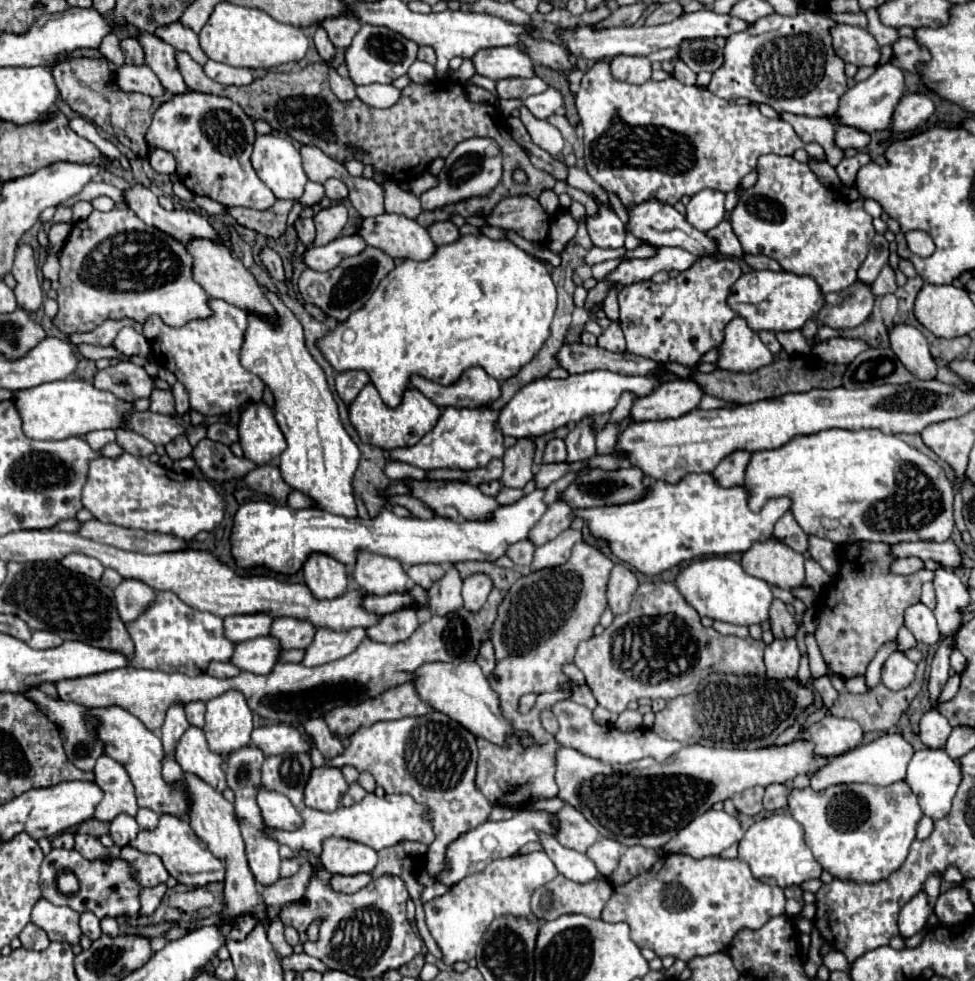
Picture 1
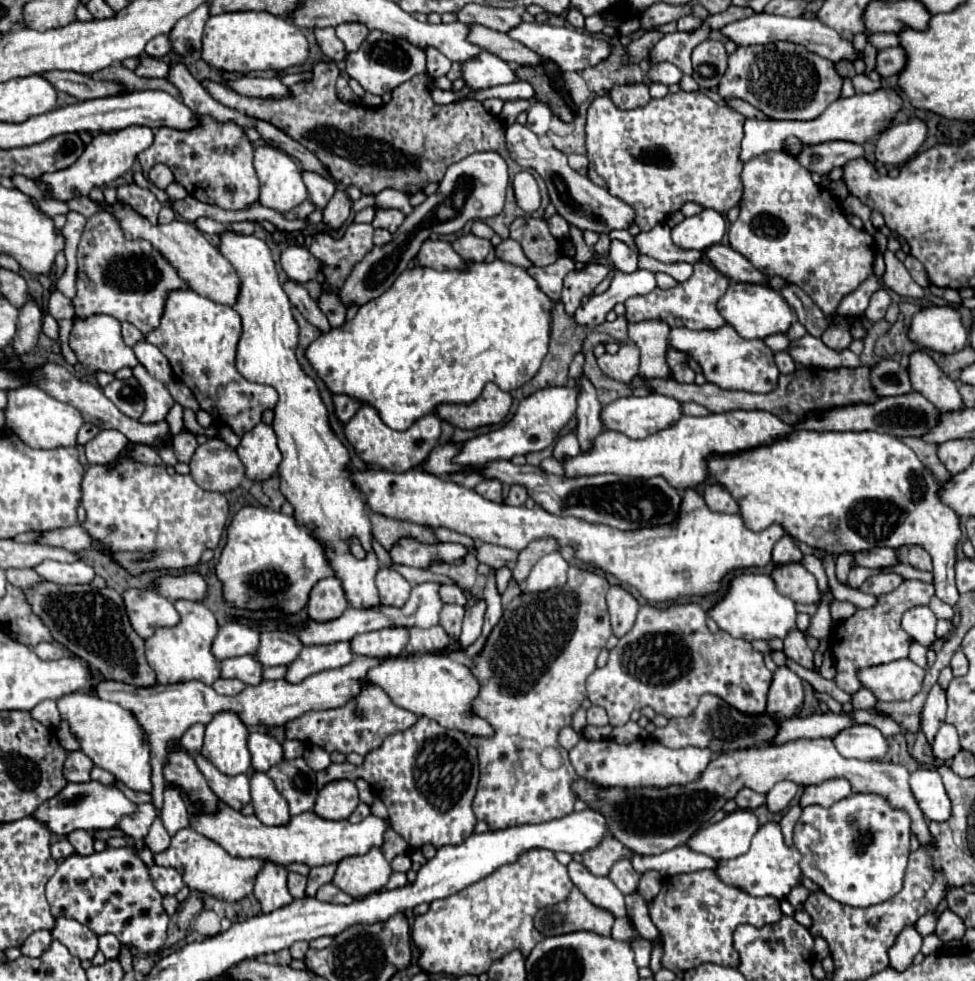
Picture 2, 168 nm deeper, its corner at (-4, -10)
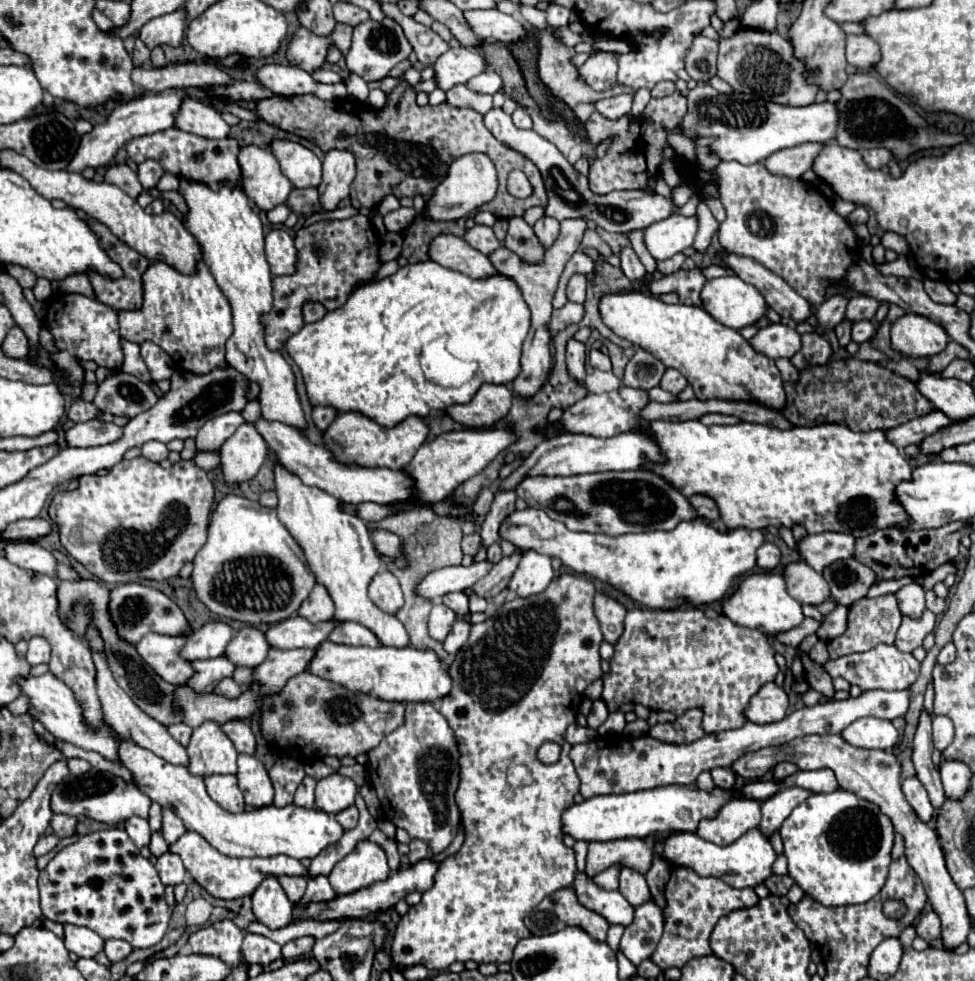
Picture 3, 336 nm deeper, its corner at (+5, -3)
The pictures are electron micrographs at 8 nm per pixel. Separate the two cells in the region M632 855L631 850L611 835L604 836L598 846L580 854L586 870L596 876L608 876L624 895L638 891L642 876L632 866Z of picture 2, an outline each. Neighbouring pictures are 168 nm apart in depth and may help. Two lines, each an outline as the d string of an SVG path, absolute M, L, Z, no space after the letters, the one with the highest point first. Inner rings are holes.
M611 835L604 836L598 846L580 854L585 869L596 876L608 876L615 862L620 861L620 858L631 858L632 855L631 850L622 846L621 842Z
M620 858L613 864L609 872L609 880L617 886L624 895L633 894L638 891L641 874L633 868L631 858Z

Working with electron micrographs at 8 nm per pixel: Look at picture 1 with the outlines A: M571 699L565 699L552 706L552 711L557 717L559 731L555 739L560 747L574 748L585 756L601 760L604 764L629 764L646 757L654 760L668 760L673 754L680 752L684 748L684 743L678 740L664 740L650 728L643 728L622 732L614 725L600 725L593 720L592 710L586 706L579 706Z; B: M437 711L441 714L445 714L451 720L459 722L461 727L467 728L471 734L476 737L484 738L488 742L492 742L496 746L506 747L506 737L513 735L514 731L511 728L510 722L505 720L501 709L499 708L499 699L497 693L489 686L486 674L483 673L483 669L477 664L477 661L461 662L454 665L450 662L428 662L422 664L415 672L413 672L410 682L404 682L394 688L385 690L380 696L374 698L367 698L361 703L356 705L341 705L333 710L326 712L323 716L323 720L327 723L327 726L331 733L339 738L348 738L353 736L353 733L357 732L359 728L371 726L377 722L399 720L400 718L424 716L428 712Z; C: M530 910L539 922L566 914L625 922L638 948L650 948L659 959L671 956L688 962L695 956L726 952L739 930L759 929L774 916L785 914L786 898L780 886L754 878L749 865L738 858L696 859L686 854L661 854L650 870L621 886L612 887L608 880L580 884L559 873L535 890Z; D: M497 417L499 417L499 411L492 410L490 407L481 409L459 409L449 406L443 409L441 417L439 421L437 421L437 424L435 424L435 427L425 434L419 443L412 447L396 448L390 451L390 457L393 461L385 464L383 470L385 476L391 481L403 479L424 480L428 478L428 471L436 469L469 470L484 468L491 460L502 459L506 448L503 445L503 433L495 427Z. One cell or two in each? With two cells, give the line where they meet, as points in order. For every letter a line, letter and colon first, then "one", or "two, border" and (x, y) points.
A: one
B: two, border (410, 682), (413, 684), (416, 695), (434, 710)
C: two, border (613, 887), (607, 903), (601, 911), (601, 918)
D: two, border (393, 461), (397, 459), (427, 471)

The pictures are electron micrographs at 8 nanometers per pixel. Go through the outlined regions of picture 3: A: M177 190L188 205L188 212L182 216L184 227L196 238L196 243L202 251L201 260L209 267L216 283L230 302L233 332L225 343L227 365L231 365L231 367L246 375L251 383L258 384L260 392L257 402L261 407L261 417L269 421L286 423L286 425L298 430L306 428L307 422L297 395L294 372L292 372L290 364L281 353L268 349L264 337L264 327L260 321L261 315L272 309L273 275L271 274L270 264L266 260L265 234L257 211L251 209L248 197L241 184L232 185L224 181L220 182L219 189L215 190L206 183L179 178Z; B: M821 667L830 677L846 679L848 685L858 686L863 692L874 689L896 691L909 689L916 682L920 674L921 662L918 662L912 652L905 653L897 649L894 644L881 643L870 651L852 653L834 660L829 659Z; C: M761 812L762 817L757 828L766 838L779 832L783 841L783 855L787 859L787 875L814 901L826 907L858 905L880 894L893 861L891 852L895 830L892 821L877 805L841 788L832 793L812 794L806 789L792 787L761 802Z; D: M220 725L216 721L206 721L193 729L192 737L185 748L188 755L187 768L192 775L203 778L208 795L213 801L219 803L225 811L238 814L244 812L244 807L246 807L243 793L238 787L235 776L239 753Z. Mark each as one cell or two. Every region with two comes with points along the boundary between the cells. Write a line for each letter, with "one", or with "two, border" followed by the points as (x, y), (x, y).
A: one
B: one
C: two, border (813, 794), (802, 800), (789, 813), (779, 826), (779, 831)
D: two, border (234, 774), (208, 774), (203, 778)

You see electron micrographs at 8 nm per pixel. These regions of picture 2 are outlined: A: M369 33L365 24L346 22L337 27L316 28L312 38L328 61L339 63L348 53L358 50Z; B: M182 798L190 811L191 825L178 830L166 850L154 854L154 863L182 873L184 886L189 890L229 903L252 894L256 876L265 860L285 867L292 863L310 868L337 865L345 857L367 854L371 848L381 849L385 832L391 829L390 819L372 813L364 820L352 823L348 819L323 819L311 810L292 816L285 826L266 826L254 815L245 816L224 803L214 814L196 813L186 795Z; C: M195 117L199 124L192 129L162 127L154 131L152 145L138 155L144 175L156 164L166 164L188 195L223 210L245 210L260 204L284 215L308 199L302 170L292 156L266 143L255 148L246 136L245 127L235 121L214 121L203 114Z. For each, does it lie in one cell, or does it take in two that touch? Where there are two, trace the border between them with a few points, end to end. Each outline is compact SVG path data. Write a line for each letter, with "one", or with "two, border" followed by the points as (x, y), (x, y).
A: two, border (335, 27), (336, 37), (343, 44), (344, 50), (347, 53)
B: two, border (190, 826), (218, 843), (232, 855), (256, 857), (263, 861)
C: two, border (255, 148), (253, 150), (253, 166), (259, 183), (258, 199), (260, 203)

